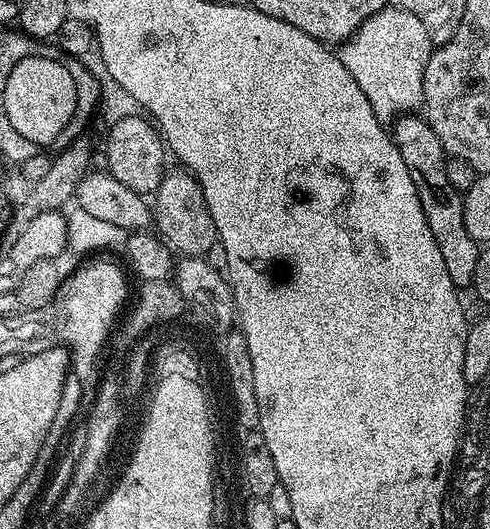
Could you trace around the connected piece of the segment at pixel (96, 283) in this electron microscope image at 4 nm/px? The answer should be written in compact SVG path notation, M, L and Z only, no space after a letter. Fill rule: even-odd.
M97 255L92 259L82 260L85 262L70 277L68 274L62 280L65 289L59 287L61 301L54 301L57 304L57 313L53 313L53 321L49 319L49 329L57 329L57 333L60 334L58 346L69 351L71 373L74 377L90 377L98 365L102 364L98 351L100 345L109 339L106 330L110 317L116 313L121 297L129 293L125 286L126 270L121 270L115 262L108 261L105 257L108 256ZM93 338L97 343L92 343Z

